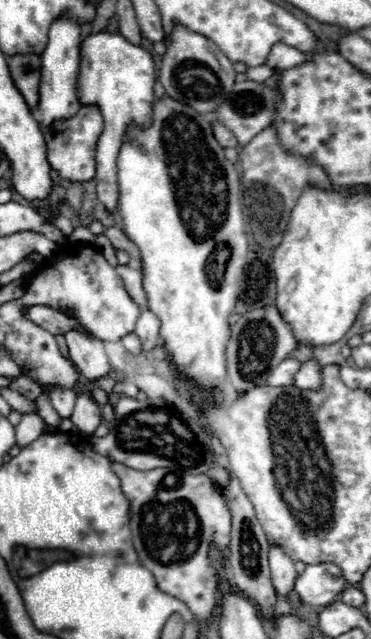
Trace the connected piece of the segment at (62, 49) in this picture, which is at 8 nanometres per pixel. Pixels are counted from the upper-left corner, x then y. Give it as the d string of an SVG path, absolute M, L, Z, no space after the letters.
M58 18L50 26L50 40L48 40L48 46L42 54L42 82L40 82L40 88L38 88L38 96L40 96L38 112L42 116L42 120L40 120L42 128L50 128L56 120L68 120L80 110L80 102L78 102L78 96L76 96L78 68L80 68L80 26L70 18Z

